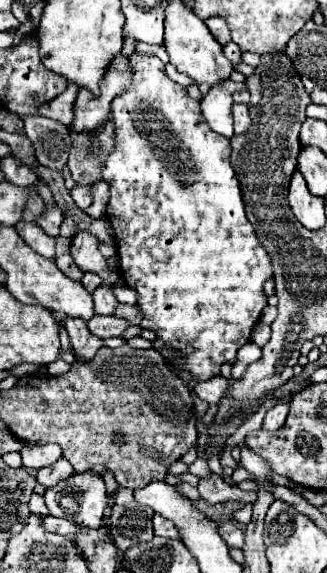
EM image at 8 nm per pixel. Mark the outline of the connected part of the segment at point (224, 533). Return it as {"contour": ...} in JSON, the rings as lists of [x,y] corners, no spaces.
{"contour":[[[223,523],[223,525],[219,525],[219,535],[225,539],[225,543],[229,545],[229,547],[243,547],[243,541],[245,541],[245,533],[239,529],[239,527],[235,527],[233,523]]]}

